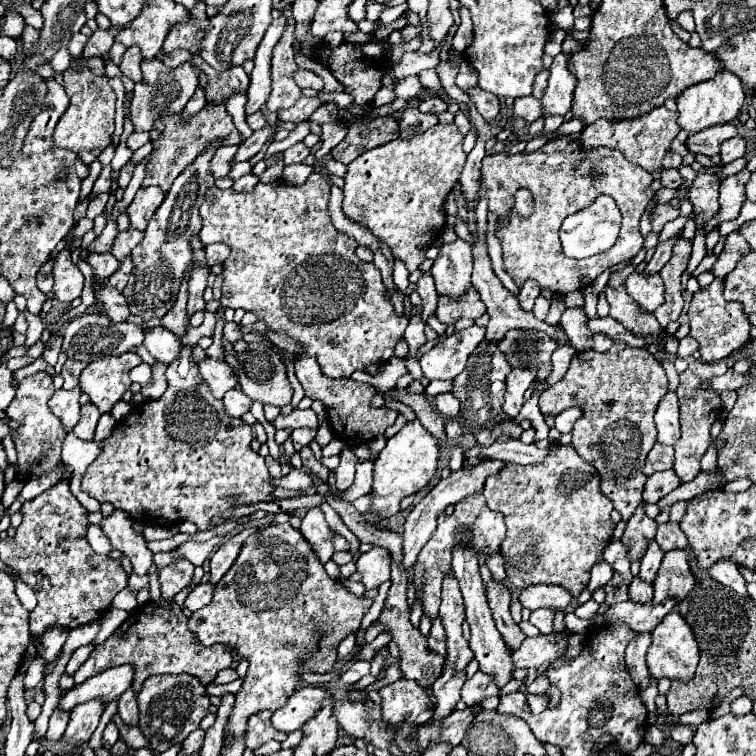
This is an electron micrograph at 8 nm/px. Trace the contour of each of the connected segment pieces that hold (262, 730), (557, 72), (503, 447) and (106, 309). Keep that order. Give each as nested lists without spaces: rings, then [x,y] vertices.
[[[252,715],[248,719],[248,737],[246,737],[246,747],[248,749],[256,749],[260,747],[262,743],[270,741],[270,739],[276,739],[276,741],[284,741],[288,735],[284,731],[278,731],[274,729],[274,725],[270,721],[262,721],[258,715]]]
[[[556,55],[552,69],[550,69],[550,79],[548,79],[548,89],[542,99],[544,107],[544,117],[548,115],[566,115],[572,105],[574,89],[576,89],[576,77],[568,69],[570,65],[570,55]]]
[[[500,441],[500,443],[494,443],[490,445],[490,451],[488,447],[484,447],[484,451],[480,451],[480,457],[484,457],[484,461],[490,461],[490,459],[500,459],[500,461],[508,461],[508,463],[522,463],[522,465],[528,465],[528,463],[536,463],[536,461],[542,461],[544,457],[548,455],[548,447],[536,447],[534,443],[532,445],[524,445],[522,441]]]
[[[100,287],[96,295],[98,295],[100,303],[102,303],[102,313],[110,321],[118,323],[118,321],[126,321],[128,319],[128,315],[130,315],[128,305],[126,305],[124,297],[116,289],[112,289],[112,287]]]

